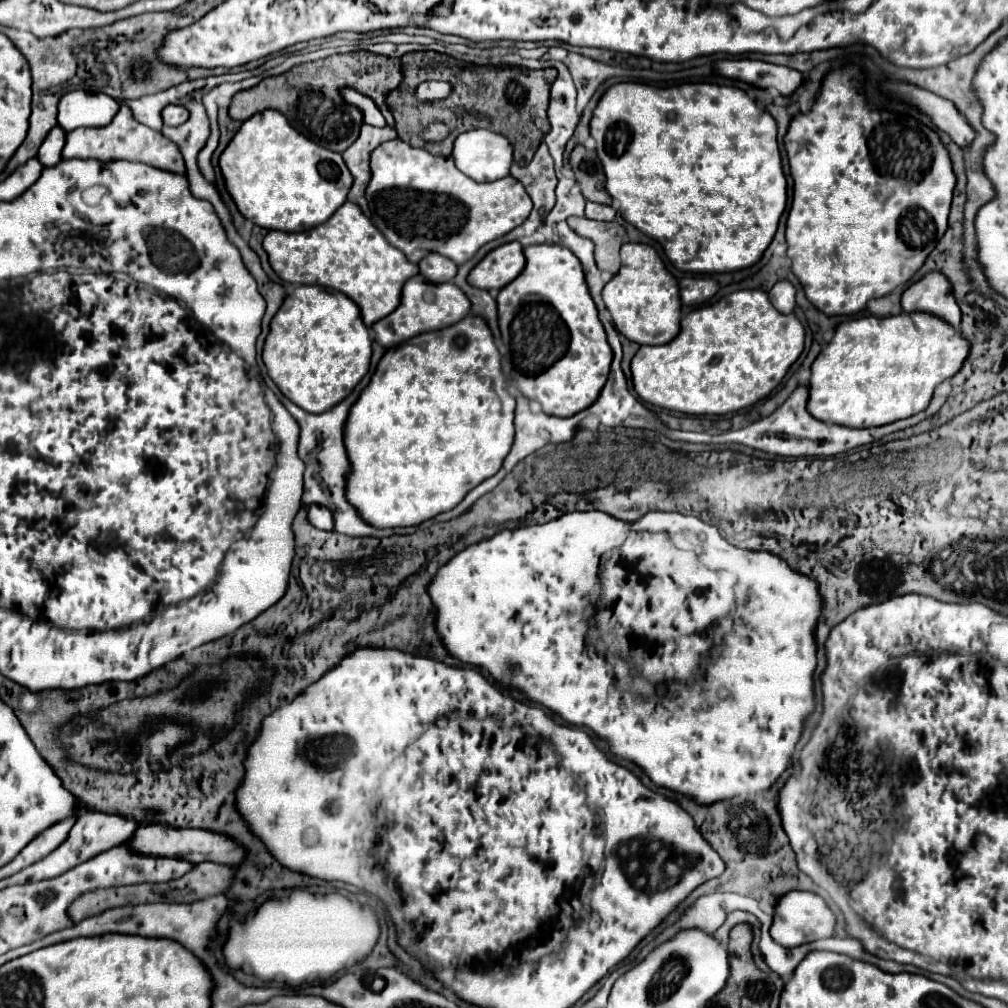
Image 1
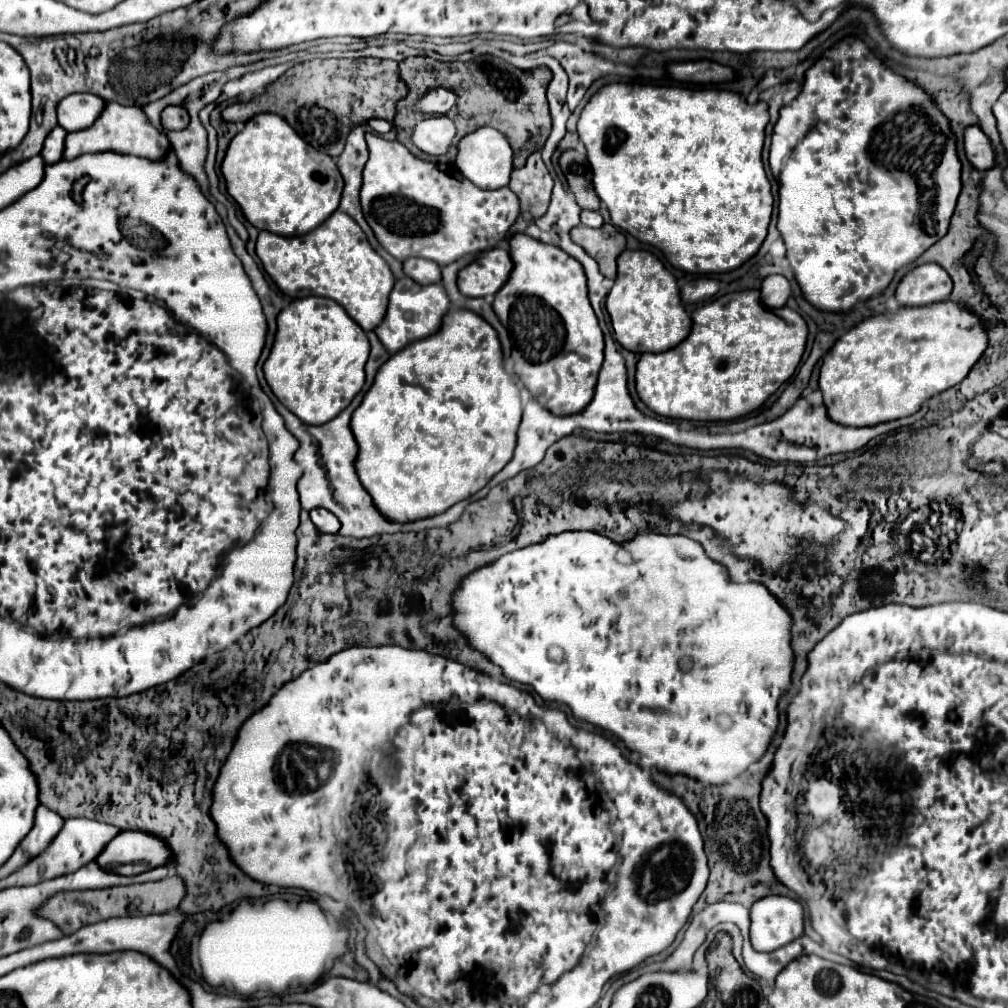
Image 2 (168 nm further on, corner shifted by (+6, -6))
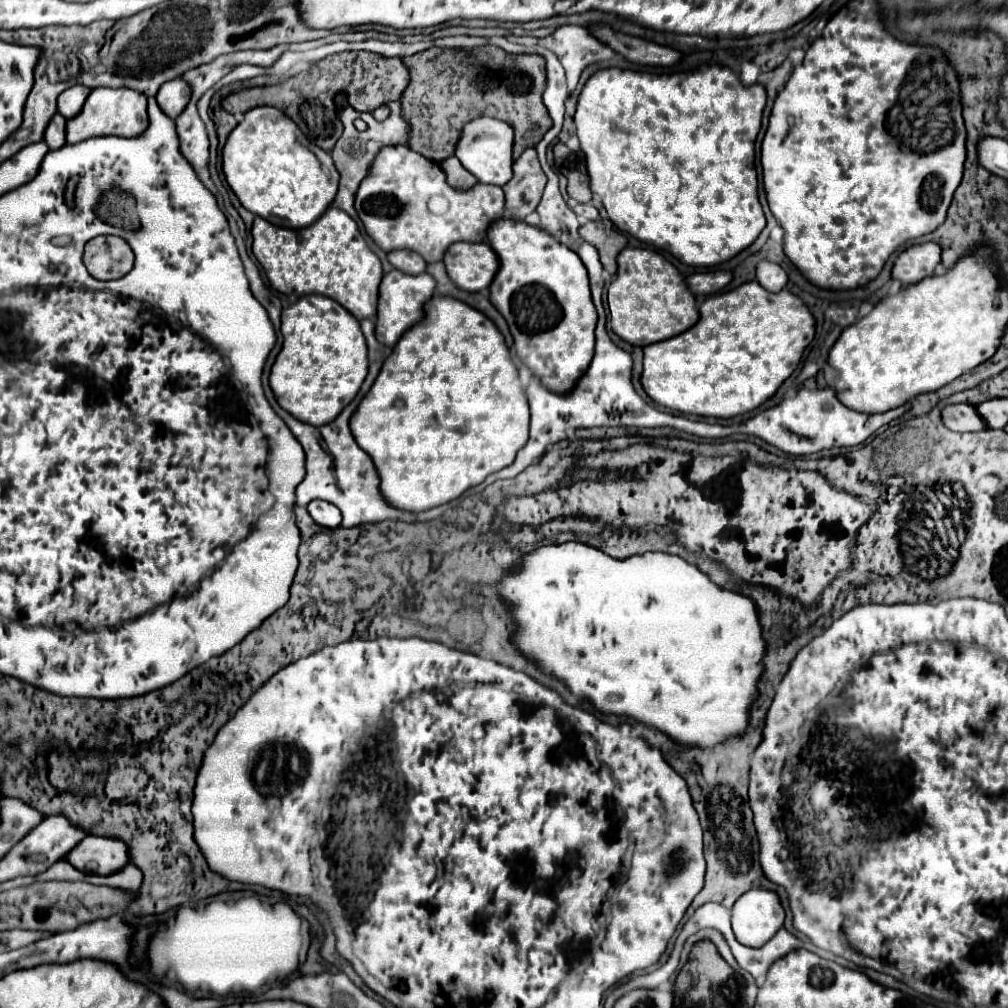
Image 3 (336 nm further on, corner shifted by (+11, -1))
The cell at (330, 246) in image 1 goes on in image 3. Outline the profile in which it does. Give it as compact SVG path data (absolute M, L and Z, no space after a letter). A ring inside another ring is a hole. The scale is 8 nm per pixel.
M330 207L314 225L294 231L276 227L262 217L254 219L252 253L264 267L270 287L290 295L320 293L338 301L356 319L368 319L378 307L378 287L382 281L380 259L366 247L356 221L344 211Z

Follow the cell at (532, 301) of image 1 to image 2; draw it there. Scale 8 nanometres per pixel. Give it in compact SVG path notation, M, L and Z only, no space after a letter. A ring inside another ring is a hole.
M527 234L509 240L513 270L503 288L495 294L493 310L501 324L513 334L515 374L531 394L553 414L581 412L593 398L599 368L603 364L603 332L587 298L587 278L583 266L557 246L543 244Z

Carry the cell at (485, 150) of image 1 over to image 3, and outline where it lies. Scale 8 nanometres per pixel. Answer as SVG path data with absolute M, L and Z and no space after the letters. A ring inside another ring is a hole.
M480 117L466 123L466 127L462 129L460 141L456 145L456 157L480 183L502 187L512 177L512 139L514 133L508 123L492 117Z

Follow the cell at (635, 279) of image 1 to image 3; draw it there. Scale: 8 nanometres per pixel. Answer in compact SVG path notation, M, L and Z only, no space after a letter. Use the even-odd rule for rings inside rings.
M626 247L618 255L618 273L608 287L610 327L624 341L644 347L684 333L696 323L698 309L684 277L660 253Z

